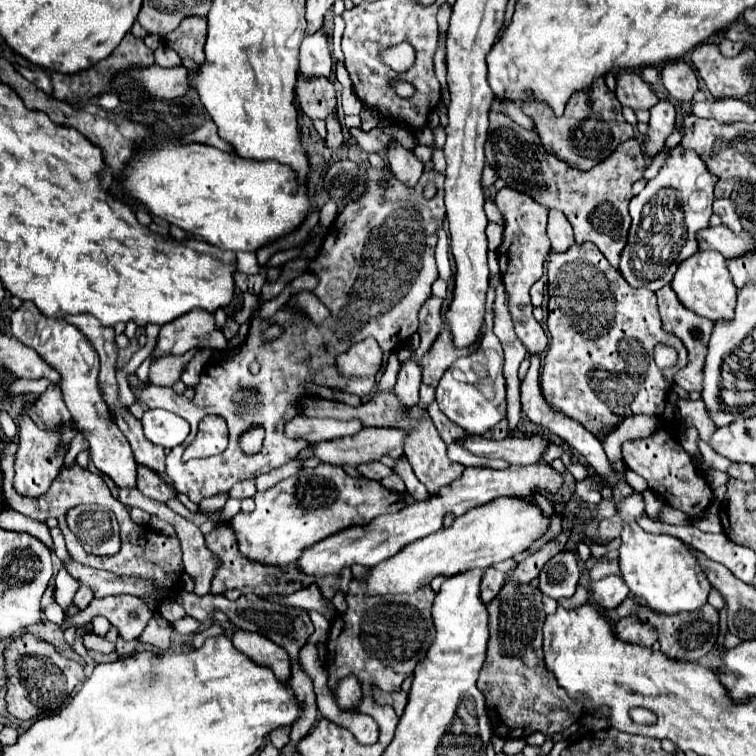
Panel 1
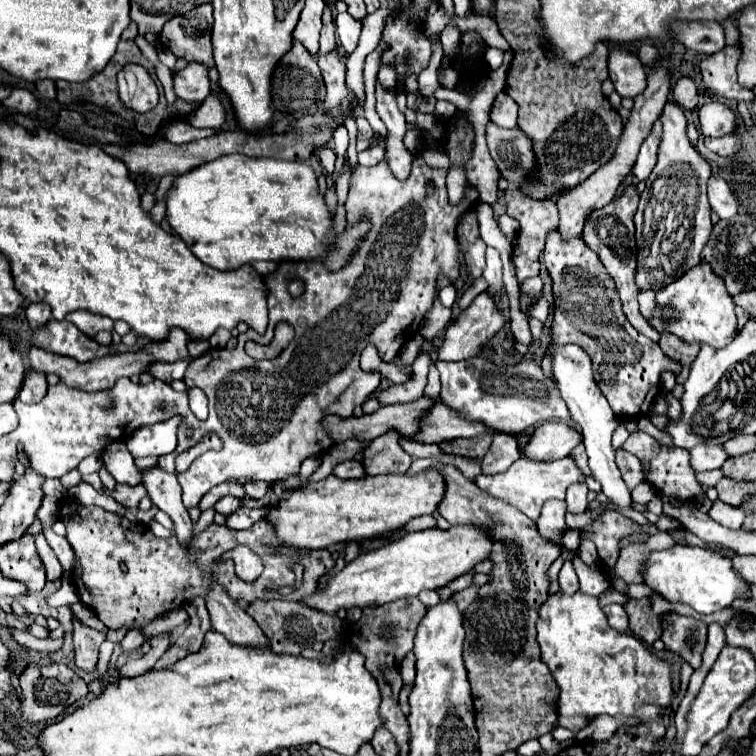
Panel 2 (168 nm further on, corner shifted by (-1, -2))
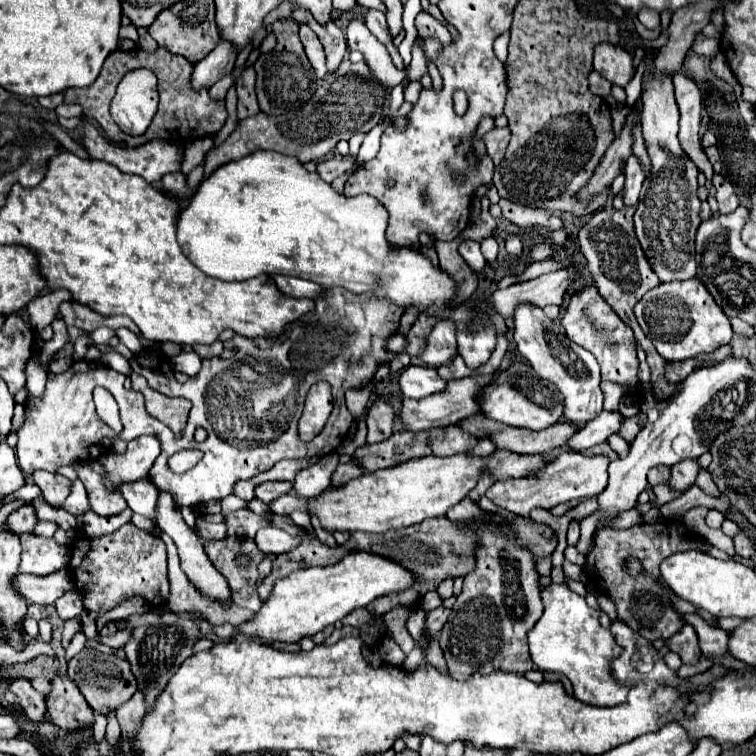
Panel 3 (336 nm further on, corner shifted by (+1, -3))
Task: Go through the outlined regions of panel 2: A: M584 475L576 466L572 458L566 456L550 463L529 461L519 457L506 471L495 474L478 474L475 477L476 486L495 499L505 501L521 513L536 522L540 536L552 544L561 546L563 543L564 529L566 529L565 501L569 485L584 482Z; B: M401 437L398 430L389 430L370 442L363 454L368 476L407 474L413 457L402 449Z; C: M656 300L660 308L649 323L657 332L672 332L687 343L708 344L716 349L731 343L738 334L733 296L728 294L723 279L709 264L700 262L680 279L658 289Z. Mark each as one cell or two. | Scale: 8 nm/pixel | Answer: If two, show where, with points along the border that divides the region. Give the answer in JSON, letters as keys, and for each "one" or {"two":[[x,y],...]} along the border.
{"A":{"two":[[564,500],[558,498],[549,499],[541,507],[540,514],[534,521]]},"B":"one","C":"one"}

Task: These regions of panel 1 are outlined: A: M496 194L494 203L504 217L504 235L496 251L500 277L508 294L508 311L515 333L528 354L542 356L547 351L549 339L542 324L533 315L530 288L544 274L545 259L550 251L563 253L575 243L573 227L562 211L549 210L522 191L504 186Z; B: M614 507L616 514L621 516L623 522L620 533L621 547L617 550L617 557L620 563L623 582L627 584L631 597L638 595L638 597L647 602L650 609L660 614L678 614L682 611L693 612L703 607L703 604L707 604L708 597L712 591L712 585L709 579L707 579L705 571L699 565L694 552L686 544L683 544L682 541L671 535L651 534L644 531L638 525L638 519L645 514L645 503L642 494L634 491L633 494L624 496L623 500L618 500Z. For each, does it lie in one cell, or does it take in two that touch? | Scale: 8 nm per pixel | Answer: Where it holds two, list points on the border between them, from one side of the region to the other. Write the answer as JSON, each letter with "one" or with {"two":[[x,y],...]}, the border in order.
{"A":{"two":[[549,210],[547,212],[545,230],[552,250]]},"B":"one"}

